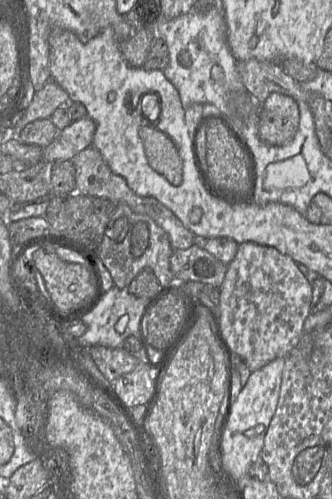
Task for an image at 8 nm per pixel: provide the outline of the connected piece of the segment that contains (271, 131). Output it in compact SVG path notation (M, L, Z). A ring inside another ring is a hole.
M271 93L260 106L259 137L268 145L286 145L296 135L299 119L299 106L294 98Z

